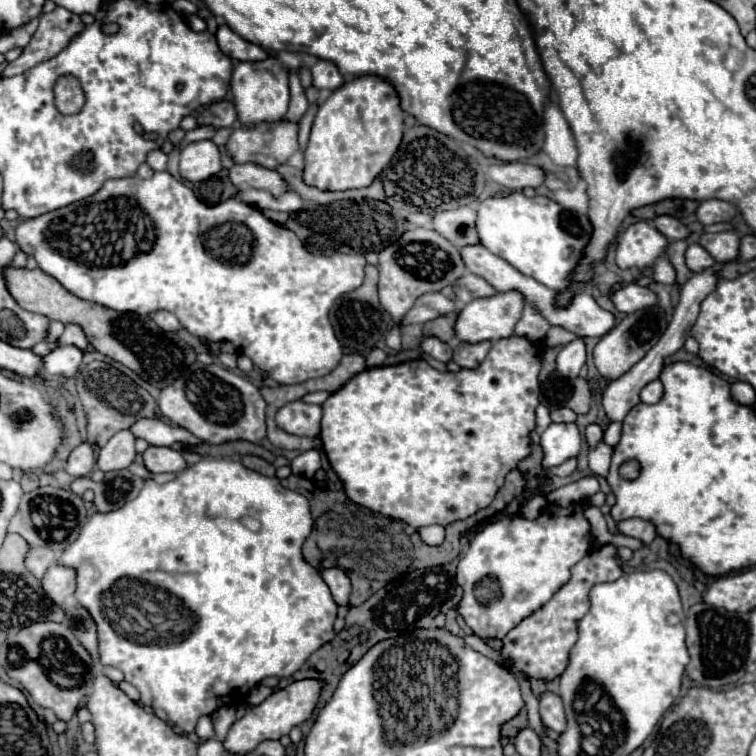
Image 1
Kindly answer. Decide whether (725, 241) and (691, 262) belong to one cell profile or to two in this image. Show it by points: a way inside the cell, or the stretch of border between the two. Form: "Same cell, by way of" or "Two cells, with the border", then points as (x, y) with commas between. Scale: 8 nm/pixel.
Two cells, with the border (698, 244), (700, 244), (702, 248), (705, 248), (710, 253), (710, 256), (712, 256), (712, 258), (716, 260), (716, 262)

